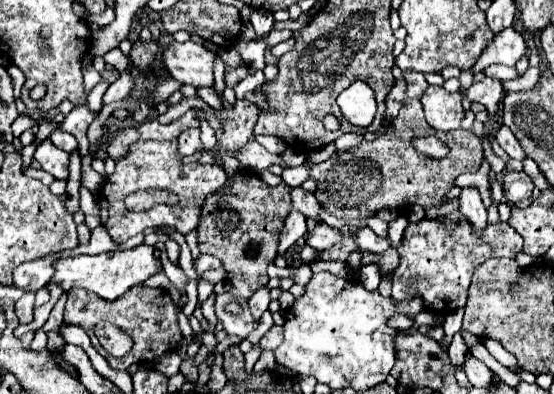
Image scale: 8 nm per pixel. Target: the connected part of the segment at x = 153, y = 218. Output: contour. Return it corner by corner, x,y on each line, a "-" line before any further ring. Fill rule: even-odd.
177,140
169,142
137,142
131,146
129,154
117,162
115,172
105,180
99,192
99,208
101,208
101,224
109,230
115,242
127,242
131,236
143,232
153,226
175,226
181,234
193,230
199,222
201,208
205,204
205,196
213,194
227,182
227,174
219,164
183,164
183,156
179,154
-
139,182
159,182
163,190
175,192
179,202
175,206
163,204
155,206
147,212
131,212
125,206
125,198
131,192
139,190

